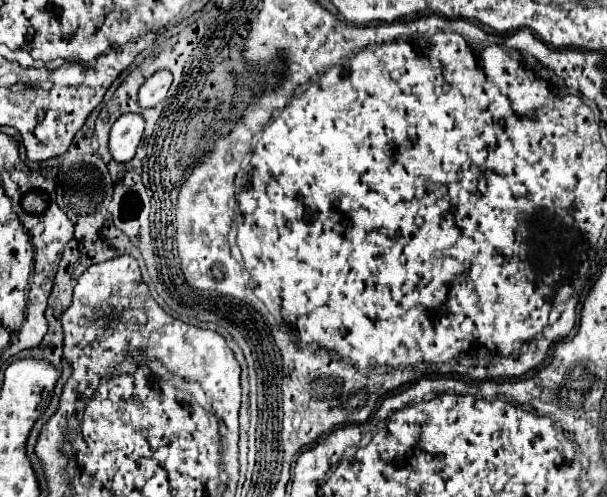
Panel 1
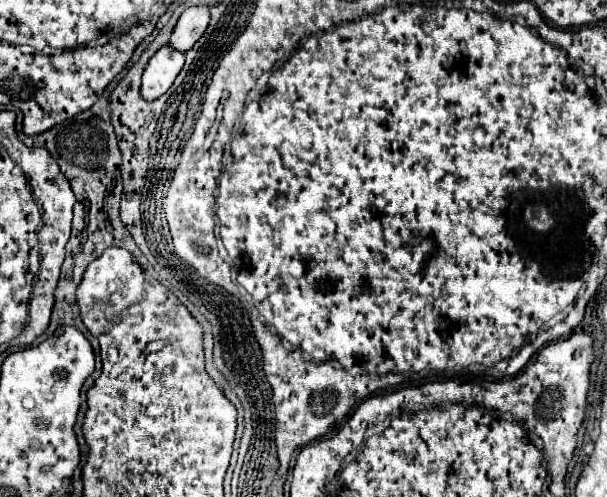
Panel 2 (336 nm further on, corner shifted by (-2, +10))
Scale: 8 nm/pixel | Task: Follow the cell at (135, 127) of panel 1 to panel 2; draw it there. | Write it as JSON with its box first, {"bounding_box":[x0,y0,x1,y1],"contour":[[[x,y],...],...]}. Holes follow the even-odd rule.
{"bounding_box":[140,45,184,101],"contour":[[[164,45],[144,67],[142,73],[142,87],[140,93],[146,101],[154,101],[160,95],[164,95],[170,85],[174,83],[176,75],[180,73],[184,65],[184,55],[176,53],[168,45]]]}

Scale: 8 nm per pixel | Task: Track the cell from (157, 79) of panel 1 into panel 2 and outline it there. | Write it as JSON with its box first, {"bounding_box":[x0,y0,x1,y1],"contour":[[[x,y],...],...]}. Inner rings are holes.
{"bounding_box":[168,7,210,53],"contour":[[[204,7],[186,9],[176,23],[168,45],[180,53],[186,53],[202,37],[202,33],[208,27],[208,21],[210,21],[208,9]]]}

